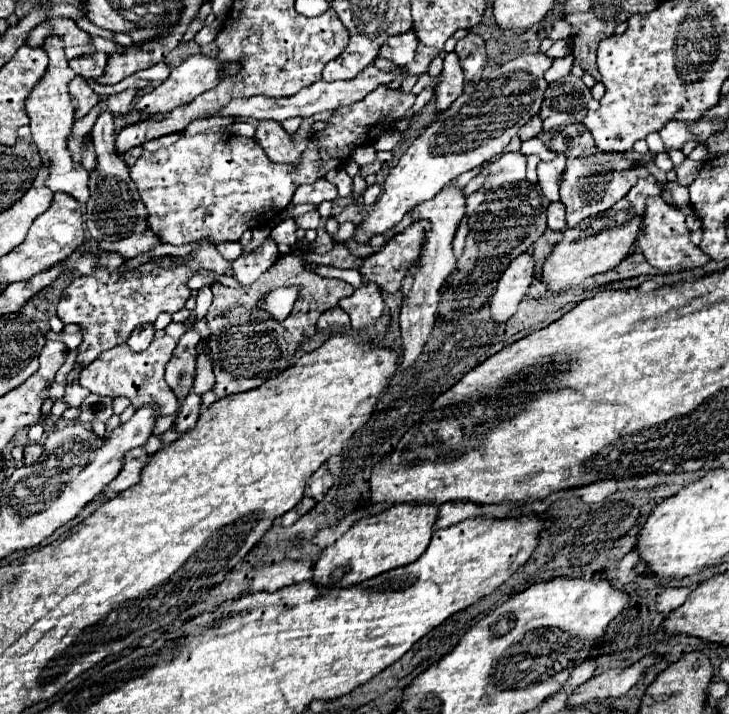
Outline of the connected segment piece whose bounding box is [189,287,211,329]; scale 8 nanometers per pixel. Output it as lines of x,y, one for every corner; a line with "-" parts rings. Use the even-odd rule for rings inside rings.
201,287
201,289
197,291
197,307
195,307
195,319
191,321
191,327
189,327
189,329
195,329
197,321
201,321
201,319
205,317
205,313
207,313
209,305
211,305
211,293
209,293
209,287

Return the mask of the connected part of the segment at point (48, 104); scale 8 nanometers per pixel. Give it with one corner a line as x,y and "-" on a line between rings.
47,37
43,49
49,55
49,67
47,67
45,77
41,79
41,83
37,83
37,87
33,89
33,93
29,95
25,105
27,105
27,115
31,117
33,141
39,149
43,165
49,169
49,179
45,185
51,191
69,193
79,203
87,203
89,201
89,185
87,185
89,173
81,165
73,163
73,159
69,155
69,147
67,147
67,137
73,127
73,113
75,113
67,87
69,87
71,79
75,77
75,73
67,65
67,59
63,53
63,41
59,37

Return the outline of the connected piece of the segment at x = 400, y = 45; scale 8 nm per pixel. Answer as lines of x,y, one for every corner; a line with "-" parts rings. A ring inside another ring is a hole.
409,29
407,33
389,37
383,43
379,55
395,61
397,65
405,65
405,63
411,63
413,61
415,49
417,49
417,33
413,29

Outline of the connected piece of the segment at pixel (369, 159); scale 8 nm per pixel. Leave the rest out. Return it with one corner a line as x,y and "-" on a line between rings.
369,143
369,145
361,145
361,147
357,147
355,153
351,155
351,159
353,159
359,167
363,167
363,165
367,165
367,163
373,163
373,161
377,159
377,155
375,155
373,145

